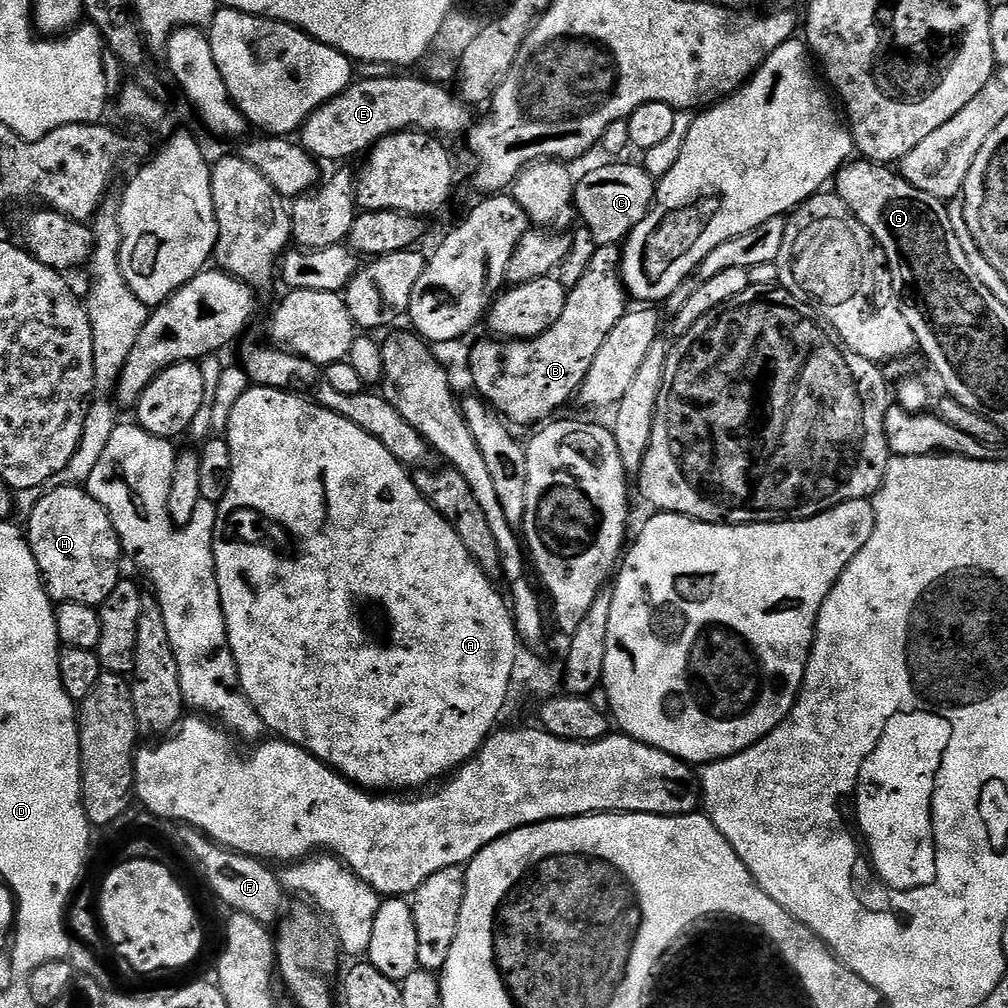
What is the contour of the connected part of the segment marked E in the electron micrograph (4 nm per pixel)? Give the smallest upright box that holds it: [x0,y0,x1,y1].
[298,74,474,162]

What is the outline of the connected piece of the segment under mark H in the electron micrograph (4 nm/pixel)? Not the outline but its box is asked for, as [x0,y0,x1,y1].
[26,487,121,606]

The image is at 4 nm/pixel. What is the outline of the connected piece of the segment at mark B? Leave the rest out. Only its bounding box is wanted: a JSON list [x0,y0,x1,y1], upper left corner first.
[468,244,630,425]

